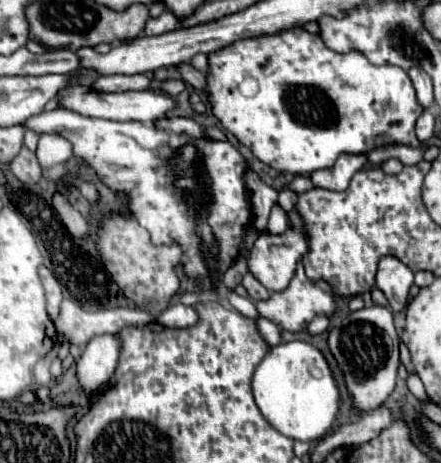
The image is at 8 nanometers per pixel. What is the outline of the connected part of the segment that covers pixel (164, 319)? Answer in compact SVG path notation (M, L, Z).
M175 302L173 306L169 306L167 310L163 310L157 316L157 322L163 324L163 326L169 326L169 328L189 328L197 320L199 320L199 316L197 316L195 308L185 306L181 302Z

